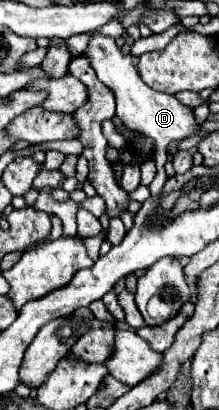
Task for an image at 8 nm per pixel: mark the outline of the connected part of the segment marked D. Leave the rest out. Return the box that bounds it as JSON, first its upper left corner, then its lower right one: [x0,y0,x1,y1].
[84,36,200,196]

